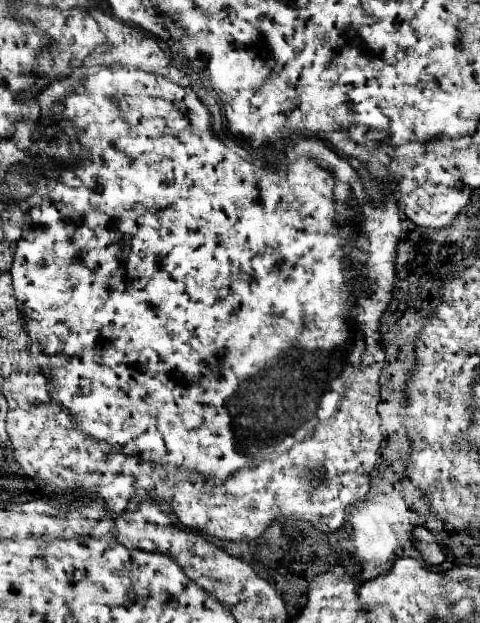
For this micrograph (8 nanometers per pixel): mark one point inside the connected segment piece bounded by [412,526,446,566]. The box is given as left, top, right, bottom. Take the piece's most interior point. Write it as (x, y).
(432, 552)

